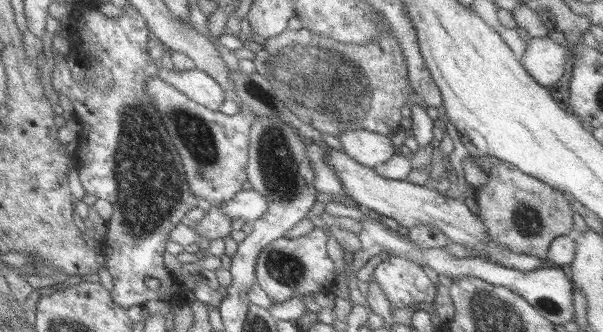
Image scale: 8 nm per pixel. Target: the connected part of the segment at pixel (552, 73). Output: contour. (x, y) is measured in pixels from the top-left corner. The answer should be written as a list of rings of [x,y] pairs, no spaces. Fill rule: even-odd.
[[[529,37],[520,64],[540,85],[553,89],[562,78],[562,71],[573,62],[575,54],[549,37]]]

